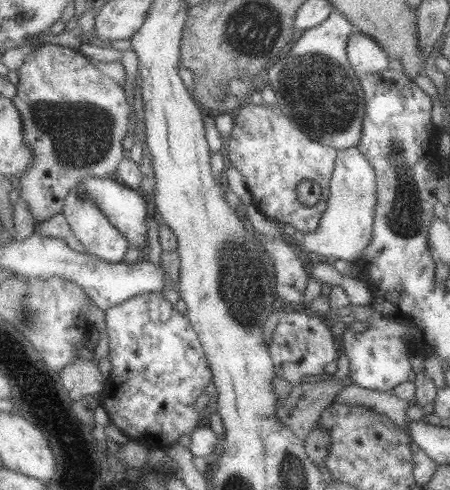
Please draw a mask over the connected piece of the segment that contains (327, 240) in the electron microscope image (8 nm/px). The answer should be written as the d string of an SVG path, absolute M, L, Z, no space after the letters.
M358 147L337 149L337 167L333 173L331 199L321 227L312 234L303 233L291 224L280 224L281 232L313 253L317 259L343 259L355 263L365 255L376 232L377 208L380 205L378 173L372 161Z

